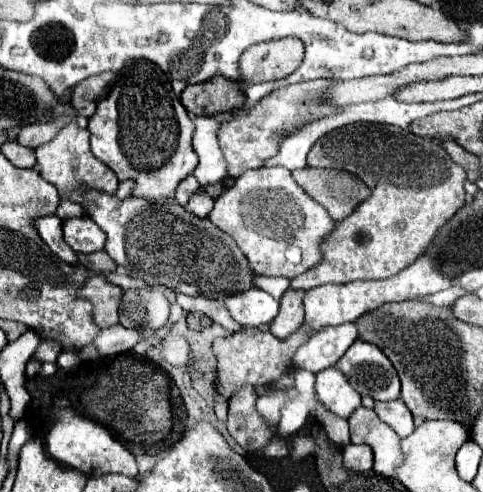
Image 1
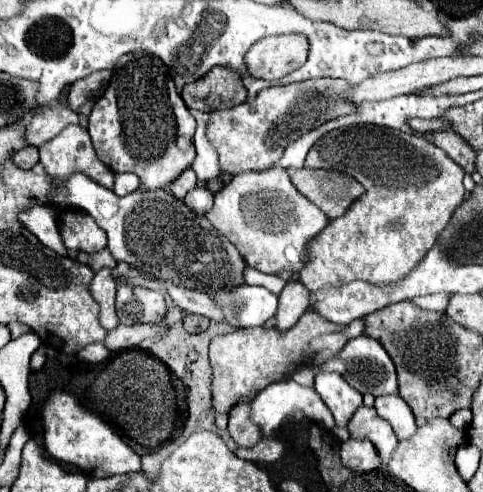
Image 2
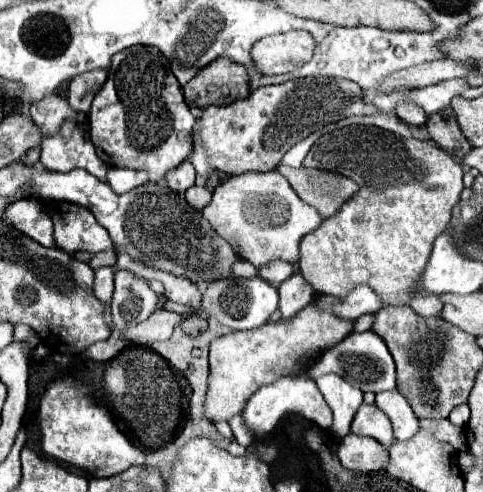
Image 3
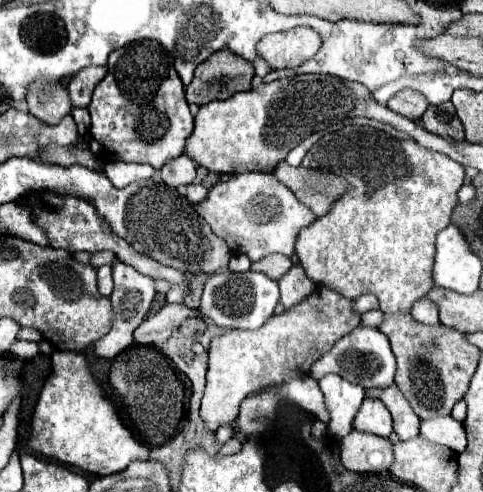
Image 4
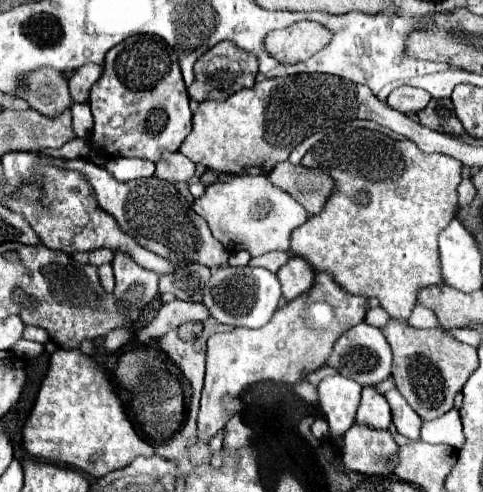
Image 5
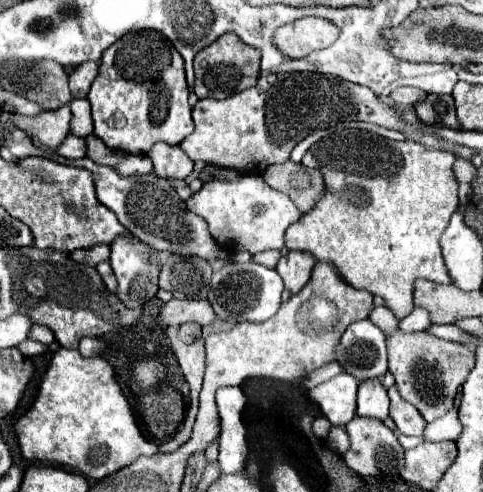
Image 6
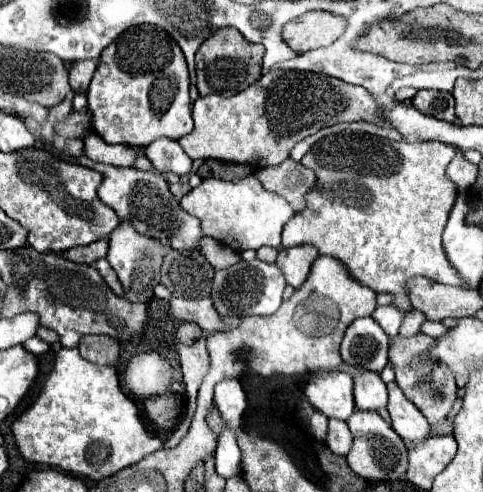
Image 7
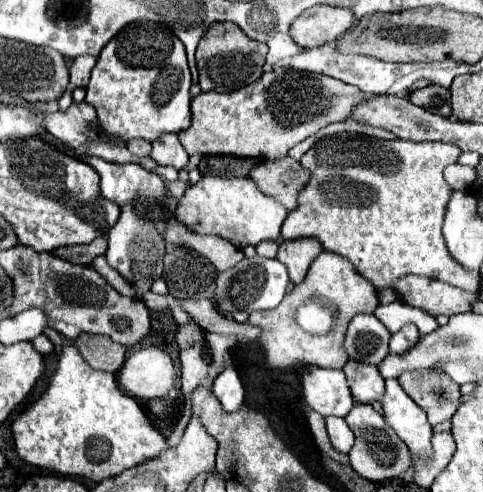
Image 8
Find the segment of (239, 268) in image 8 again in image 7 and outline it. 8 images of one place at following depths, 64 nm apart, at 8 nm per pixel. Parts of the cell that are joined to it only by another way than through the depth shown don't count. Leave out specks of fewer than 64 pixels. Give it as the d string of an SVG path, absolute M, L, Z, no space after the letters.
M240 260L238 264L226 268L226 270L218 270L214 274L214 282L212 282L212 300L214 300L214 308L218 310L220 316L268 316L272 312L276 312L282 304L282 292L286 288L286 280L284 280L284 272L280 272L280 268L276 264L268 264L264 260Z

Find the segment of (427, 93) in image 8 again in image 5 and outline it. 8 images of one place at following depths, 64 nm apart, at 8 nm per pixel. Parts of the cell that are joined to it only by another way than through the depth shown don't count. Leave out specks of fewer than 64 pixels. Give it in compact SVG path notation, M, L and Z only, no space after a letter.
M432 98L428 106L418 112L418 118L420 118L420 124L432 130L440 130L444 134L454 134L454 136L464 134L464 126L456 118L450 98L440 98L440 100Z

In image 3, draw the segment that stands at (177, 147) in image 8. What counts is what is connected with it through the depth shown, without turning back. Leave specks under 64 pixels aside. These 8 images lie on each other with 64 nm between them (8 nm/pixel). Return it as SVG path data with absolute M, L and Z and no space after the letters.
M184 160L184 164L180 164L180 166L172 168L172 172L168 172L166 182L174 192L184 192L194 184L194 178L196 178L196 172L192 168L192 162Z

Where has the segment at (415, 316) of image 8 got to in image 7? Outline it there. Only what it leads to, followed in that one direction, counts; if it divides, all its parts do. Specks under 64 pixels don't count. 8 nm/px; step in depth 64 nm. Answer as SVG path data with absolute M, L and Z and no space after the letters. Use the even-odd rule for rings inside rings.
M388 304L388 306L378 306L374 310L372 318L384 328L384 332L390 338L394 338L398 334L398 328L400 328L400 324L402 324L402 320L404 320L406 314L408 312L400 312L400 308L396 308L394 304ZM424 320L422 328L420 328L422 334L428 334L428 336L432 336L432 338L442 336L446 330L448 330L448 328L446 328L442 322L432 322L432 320Z

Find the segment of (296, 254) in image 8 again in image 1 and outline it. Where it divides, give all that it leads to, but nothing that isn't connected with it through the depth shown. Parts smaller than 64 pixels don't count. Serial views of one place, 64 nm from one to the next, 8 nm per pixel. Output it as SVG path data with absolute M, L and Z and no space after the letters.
M288 288L284 292L284 296L280 298L280 312L276 316L276 320L270 326L270 332L284 340L288 338L302 322L304 322L304 290L292 290Z

